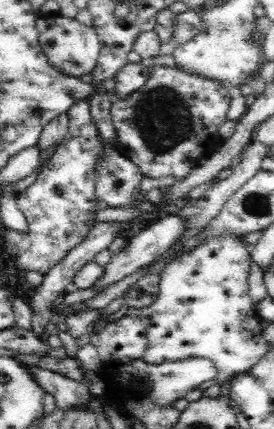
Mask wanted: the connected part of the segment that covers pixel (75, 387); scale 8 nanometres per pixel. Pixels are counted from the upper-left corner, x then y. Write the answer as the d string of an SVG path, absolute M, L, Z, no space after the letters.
M22 360L17 362L29 371L36 385L43 389L44 393L54 397L58 407L72 407L87 402L90 392L86 384L74 381L60 372L30 364L30 362L22 362Z

